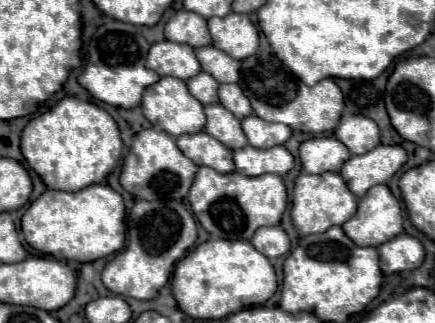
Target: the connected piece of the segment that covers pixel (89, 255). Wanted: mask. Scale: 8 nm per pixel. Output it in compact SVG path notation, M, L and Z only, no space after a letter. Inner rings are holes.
M93 184L79 192L45 190L27 208L21 230L29 246L57 260L93 262L125 246L126 213L123 198L109 184Z

